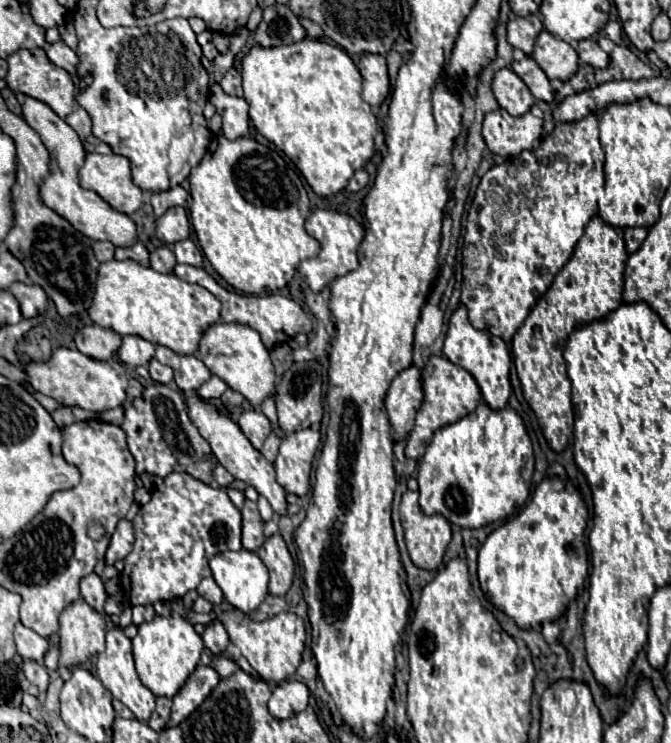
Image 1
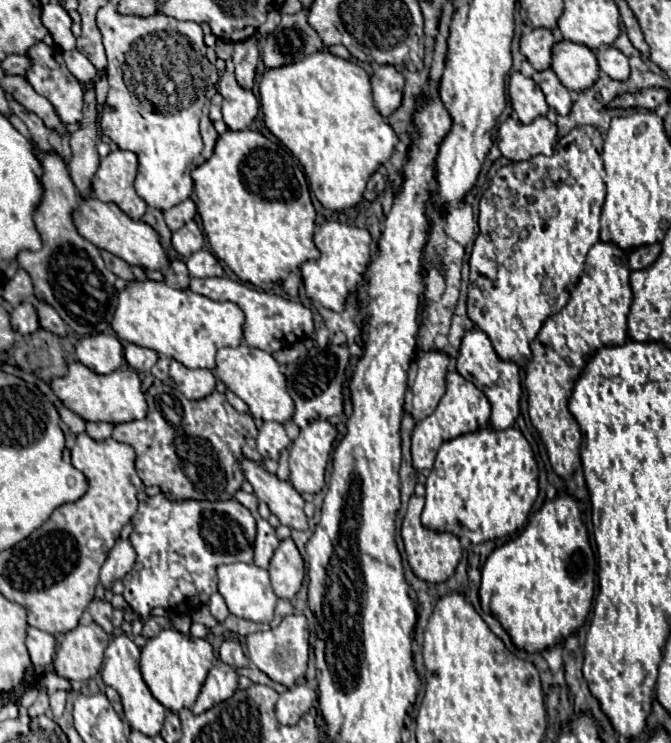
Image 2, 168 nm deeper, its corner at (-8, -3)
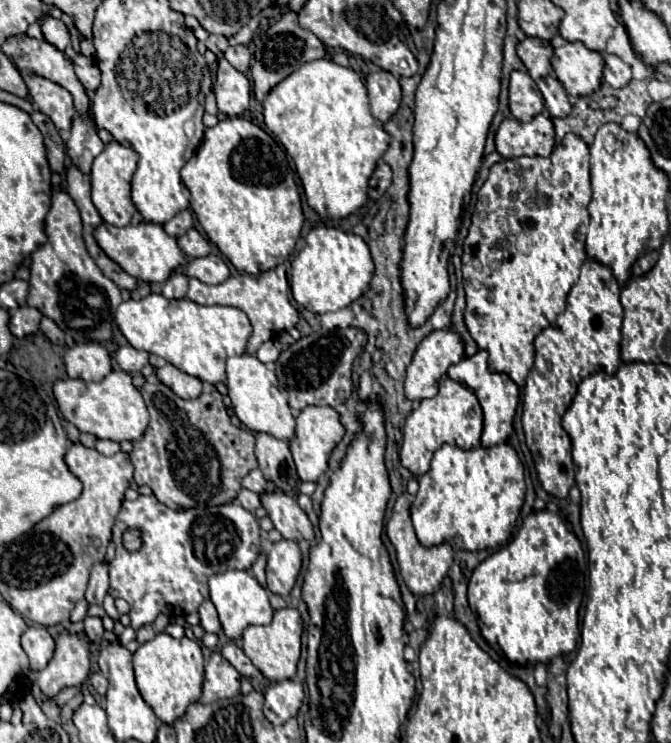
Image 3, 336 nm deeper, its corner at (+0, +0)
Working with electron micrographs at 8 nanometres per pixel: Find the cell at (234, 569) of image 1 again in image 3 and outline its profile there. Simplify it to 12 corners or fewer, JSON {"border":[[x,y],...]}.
{"border":[[248,571],[208,580],[222,631],[268,625],[268,591]]}

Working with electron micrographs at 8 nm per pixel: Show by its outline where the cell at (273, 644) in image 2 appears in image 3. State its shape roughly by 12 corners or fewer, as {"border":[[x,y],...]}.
{"border":[[300,613],[246,627],[242,649],[272,681],[296,675]]}

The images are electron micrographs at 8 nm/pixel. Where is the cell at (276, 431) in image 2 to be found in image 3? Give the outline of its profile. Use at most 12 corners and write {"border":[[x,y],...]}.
{"border":[[258,433],[256,459],[266,481],[296,493],[300,479],[286,441]]}

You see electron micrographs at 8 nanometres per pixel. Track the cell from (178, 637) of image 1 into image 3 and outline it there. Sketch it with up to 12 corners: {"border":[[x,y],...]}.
{"border":[[160,633],[134,653],[142,699],[174,725],[202,695],[202,649]]}

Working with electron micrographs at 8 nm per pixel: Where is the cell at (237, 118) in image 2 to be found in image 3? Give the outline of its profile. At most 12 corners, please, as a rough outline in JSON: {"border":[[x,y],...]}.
{"border":[[220,59],[214,83],[218,111],[236,117],[248,109],[250,83]]}

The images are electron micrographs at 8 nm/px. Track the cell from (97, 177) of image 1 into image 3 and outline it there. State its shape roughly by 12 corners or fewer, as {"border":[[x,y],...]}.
{"border":[[118,141],[94,159],[92,201],[104,223],[136,211],[130,181],[138,153]]}

